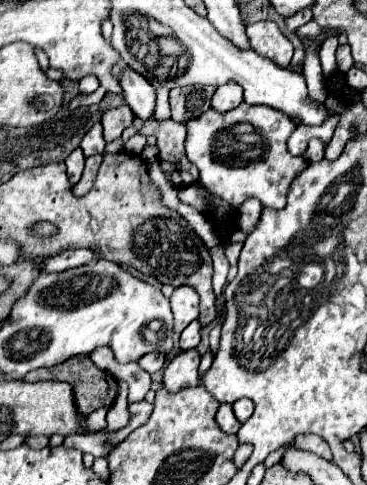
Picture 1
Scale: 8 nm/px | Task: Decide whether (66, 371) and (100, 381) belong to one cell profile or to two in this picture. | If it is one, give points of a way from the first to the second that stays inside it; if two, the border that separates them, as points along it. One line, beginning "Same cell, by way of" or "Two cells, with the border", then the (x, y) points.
Same cell, by way of (83, 386)

